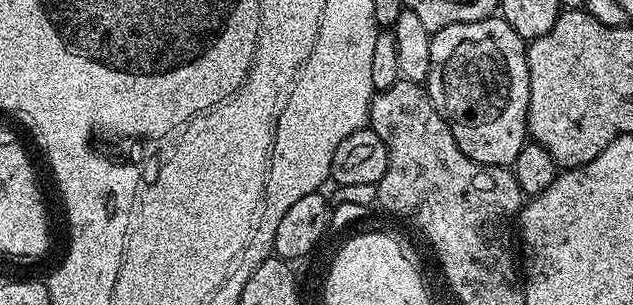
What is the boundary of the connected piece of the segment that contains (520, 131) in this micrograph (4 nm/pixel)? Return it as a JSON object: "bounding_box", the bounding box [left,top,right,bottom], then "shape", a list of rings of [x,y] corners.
{"bounding_box":[426,18,530,166],"shape":[[[489,18],[446,26],[432,33],[430,42],[430,70],[426,81],[428,96],[434,110],[442,114],[454,142],[474,162],[511,166],[518,158],[518,150],[529,139],[528,107],[530,106],[530,70],[526,41],[503,18]]]}

